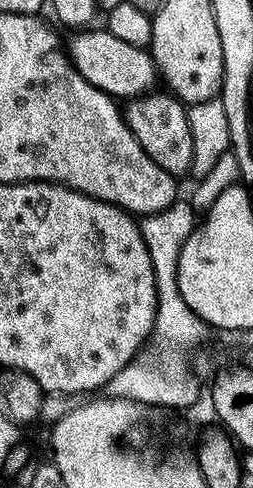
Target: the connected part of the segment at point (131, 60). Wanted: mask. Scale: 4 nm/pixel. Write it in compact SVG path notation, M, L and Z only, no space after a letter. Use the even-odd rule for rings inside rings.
M106 27L94 28L75 32L74 38L68 41L70 62L80 71L80 75L84 75L92 87L115 99L133 99L151 92L155 88L154 80L157 82L160 74L149 52L140 46L124 43Z

